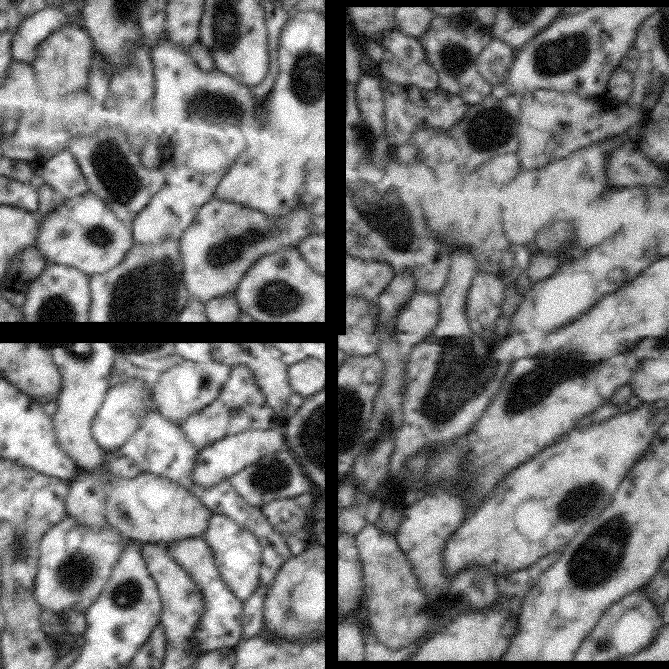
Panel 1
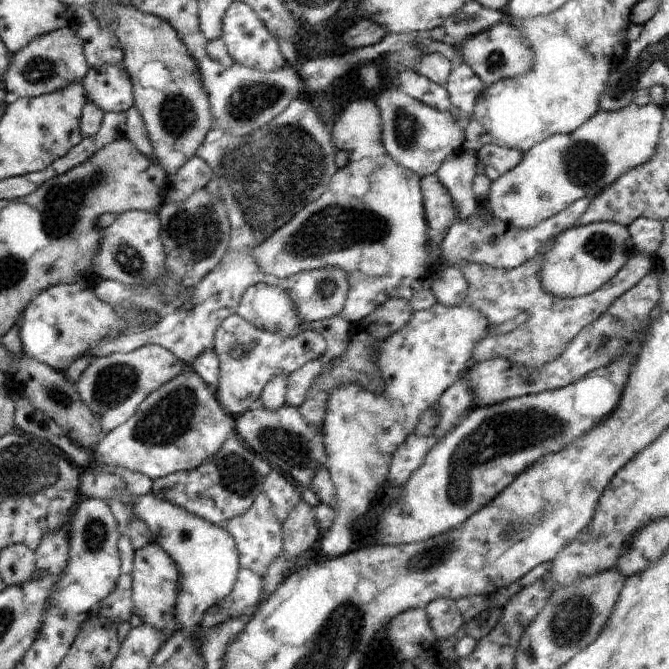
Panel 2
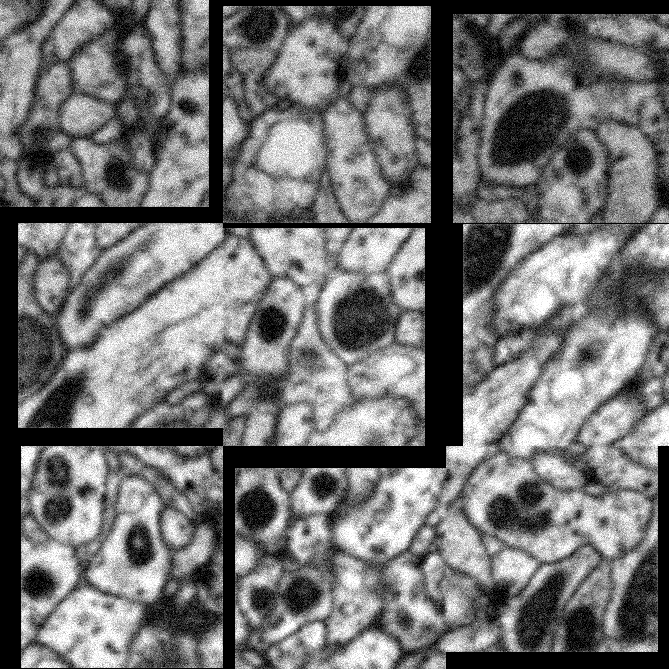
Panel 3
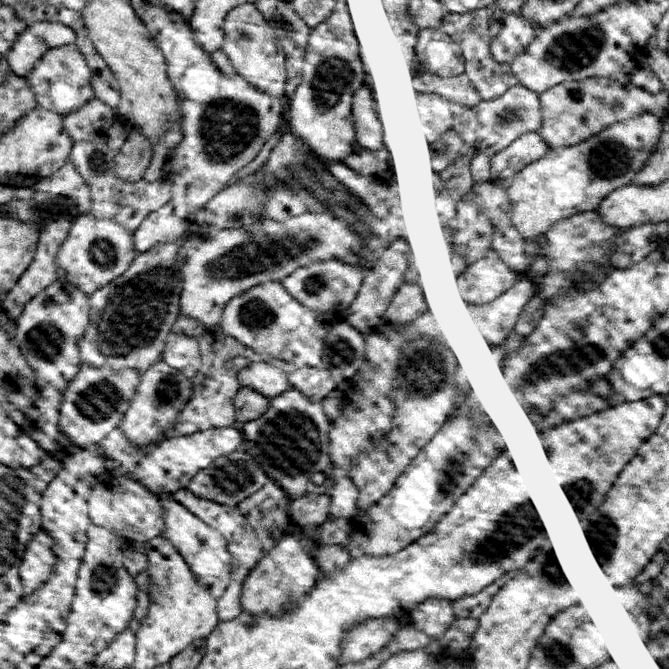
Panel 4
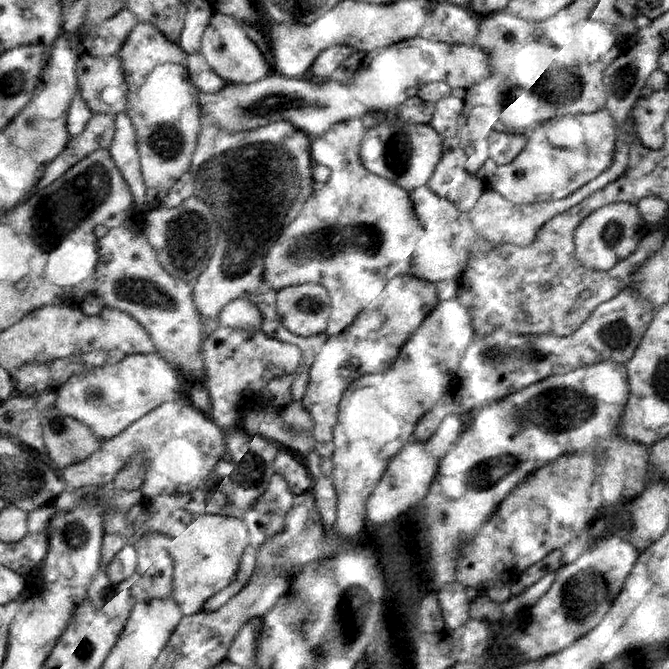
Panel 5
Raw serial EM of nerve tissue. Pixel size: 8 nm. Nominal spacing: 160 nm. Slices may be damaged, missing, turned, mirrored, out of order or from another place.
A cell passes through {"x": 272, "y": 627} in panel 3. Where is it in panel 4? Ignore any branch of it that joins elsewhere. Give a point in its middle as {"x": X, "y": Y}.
{"x": 487, "y": 129}

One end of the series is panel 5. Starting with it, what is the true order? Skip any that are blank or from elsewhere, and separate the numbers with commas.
5, 2, 4, 1, 3

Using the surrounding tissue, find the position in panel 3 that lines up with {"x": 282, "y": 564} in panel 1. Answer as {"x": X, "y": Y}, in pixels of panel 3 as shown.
{"x": 255, "y": 114}

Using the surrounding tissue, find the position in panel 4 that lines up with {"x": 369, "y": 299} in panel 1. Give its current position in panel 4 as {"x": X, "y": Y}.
{"x": 343, "y": 300}

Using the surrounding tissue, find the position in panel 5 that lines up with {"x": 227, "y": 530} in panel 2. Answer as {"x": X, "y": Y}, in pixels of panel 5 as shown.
{"x": 239, "y": 515}

